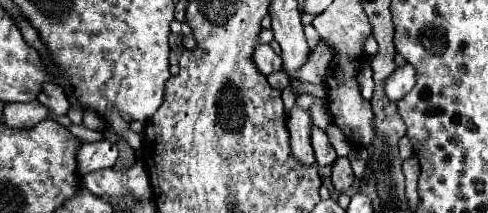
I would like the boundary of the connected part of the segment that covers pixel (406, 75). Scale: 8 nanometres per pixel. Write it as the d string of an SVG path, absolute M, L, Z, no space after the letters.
M403 64L403 66L397 66L393 74L385 80L385 94L389 96L389 100L397 102L413 86L415 86L415 68L411 64Z

